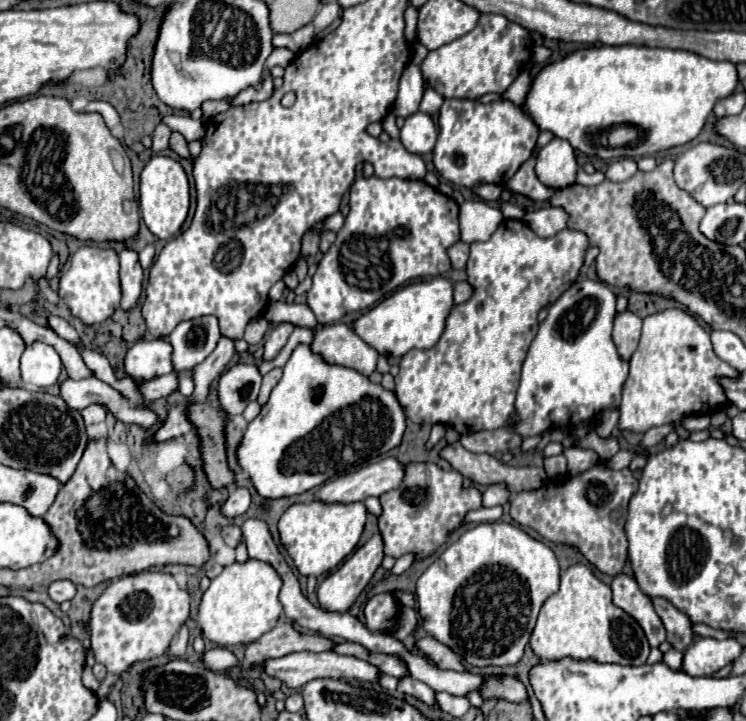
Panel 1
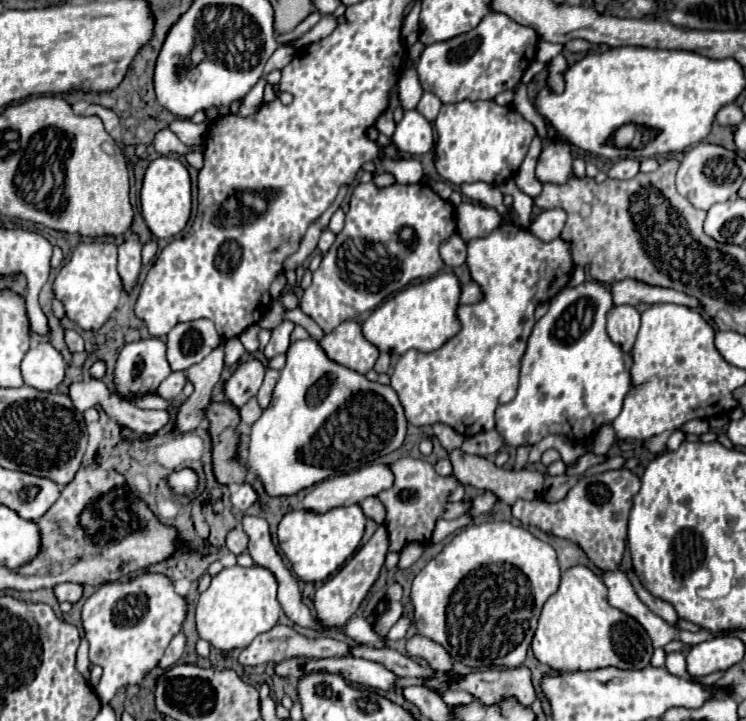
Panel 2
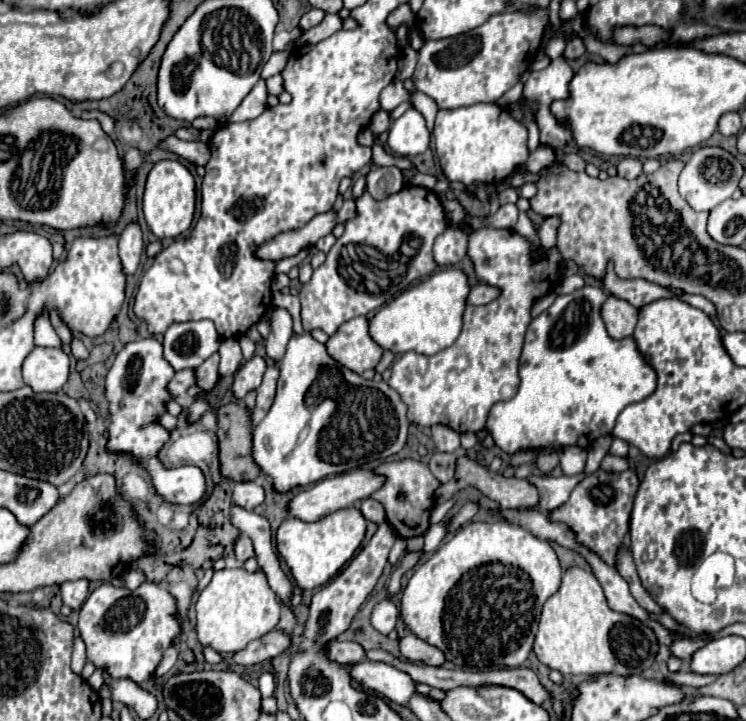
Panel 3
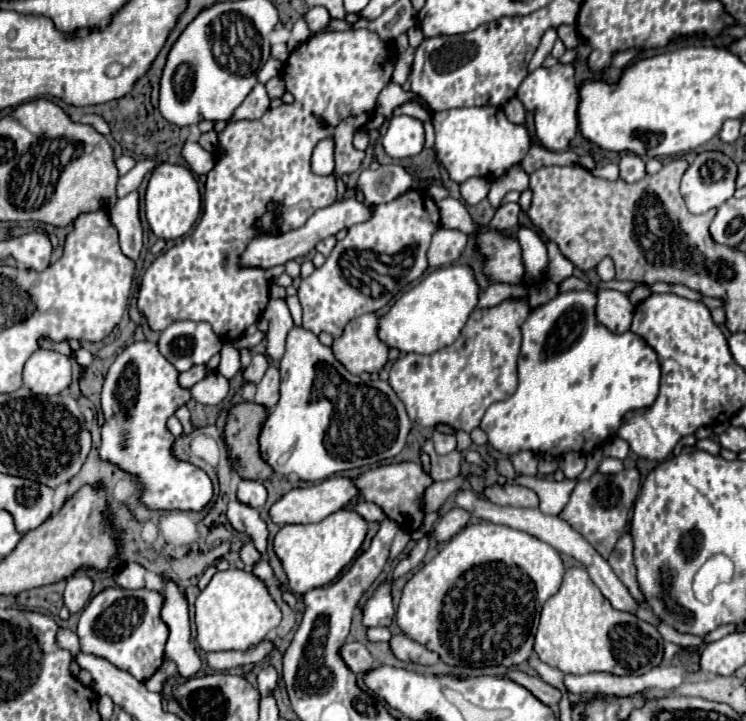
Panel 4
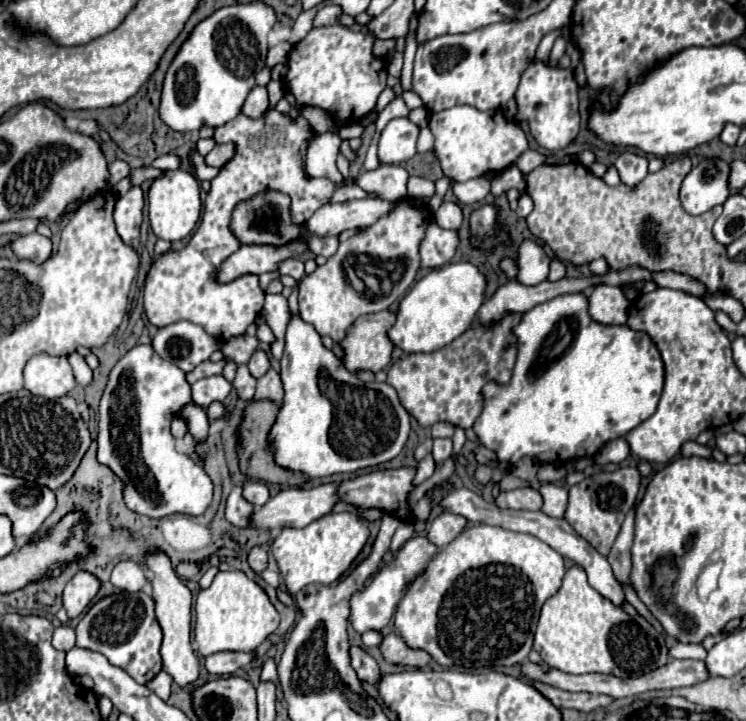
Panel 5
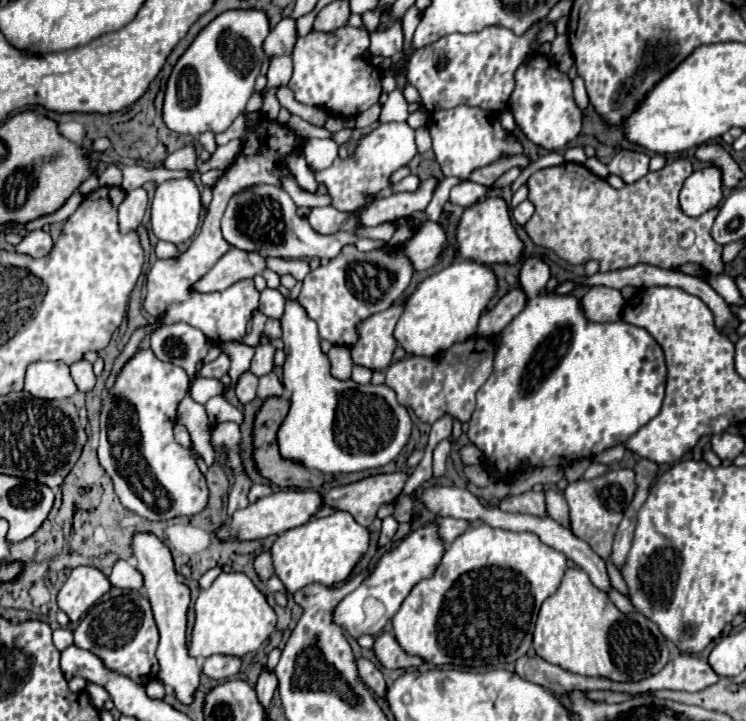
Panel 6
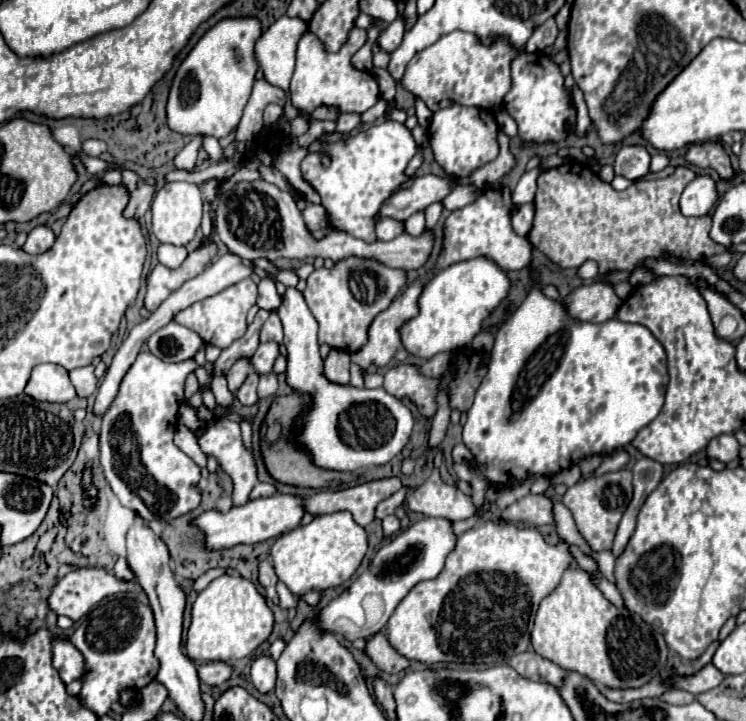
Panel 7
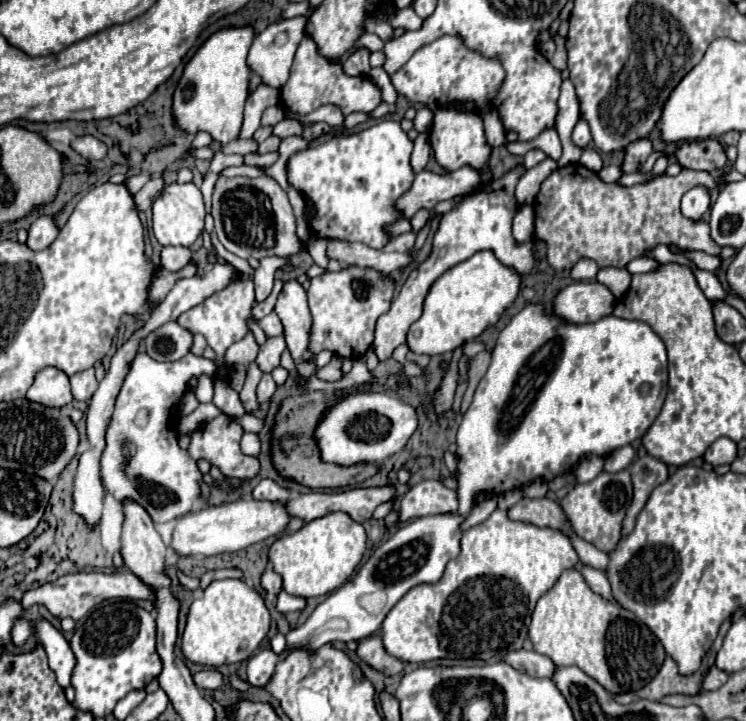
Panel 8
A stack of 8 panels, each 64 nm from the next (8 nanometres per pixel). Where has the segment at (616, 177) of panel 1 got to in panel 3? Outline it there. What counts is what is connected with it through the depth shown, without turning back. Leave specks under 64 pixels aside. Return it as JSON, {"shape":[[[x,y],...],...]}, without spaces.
{"shape":[[[622,158],[620,164],[616,166],[618,176],[626,180],[634,180],[636,176],[642,174],[642,162],[638,158]]]}

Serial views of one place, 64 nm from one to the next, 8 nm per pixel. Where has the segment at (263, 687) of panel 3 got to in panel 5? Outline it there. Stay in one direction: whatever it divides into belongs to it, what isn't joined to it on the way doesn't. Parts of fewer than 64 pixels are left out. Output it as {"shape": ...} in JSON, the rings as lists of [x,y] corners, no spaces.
{"shape":[[[266,660],[266,664],[262,666],[260,680],[262,680],[262,682],[278,682],[278,672],[276,672],[274,660]]]}

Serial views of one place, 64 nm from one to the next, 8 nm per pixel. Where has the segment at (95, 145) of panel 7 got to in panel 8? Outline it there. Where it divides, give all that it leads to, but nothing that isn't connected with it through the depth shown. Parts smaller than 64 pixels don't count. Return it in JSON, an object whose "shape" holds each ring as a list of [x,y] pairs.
{"shape":[[[82,136],[72,142],[72,146],[88,160],[100,160],[106,156],[106,144],[94,136]]]}

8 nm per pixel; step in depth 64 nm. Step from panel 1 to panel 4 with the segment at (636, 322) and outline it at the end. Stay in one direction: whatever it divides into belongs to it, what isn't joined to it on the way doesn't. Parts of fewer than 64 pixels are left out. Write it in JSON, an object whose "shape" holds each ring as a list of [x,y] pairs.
{"shape":[[[598,290],[596,318],[614,334],[624,334],[632,326],[634,306],[628,296],[618,290]]]}

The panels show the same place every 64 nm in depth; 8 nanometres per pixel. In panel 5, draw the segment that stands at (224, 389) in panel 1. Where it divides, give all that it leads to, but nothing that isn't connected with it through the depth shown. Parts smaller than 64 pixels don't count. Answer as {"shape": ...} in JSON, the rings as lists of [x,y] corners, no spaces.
{"shape":[[[256,350],[256,352],[252,354],[250,362],[248,362],[248,368],[250,368],[250,374],[252,374],[254,378],[264,376],[264,374],[268,372],[268,368],[270,368],[270,360],[268,360],[266,352],[264,352],[264,350]]]}

